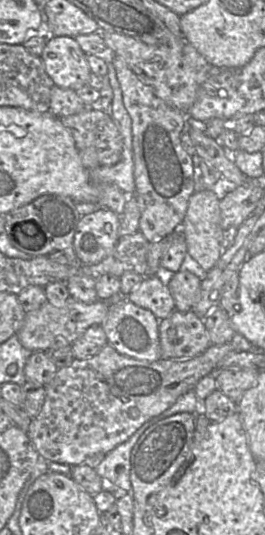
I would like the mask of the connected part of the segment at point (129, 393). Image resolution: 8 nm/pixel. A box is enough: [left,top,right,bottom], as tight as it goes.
[27,343,235,468]

